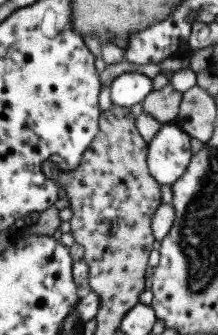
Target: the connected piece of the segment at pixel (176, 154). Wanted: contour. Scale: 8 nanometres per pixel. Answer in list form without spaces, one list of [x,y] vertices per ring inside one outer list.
[[[175,122],[161,124],[146,151],[146,166],[149,175],[161,186],[175,183],[192,157],[190,135]]]

